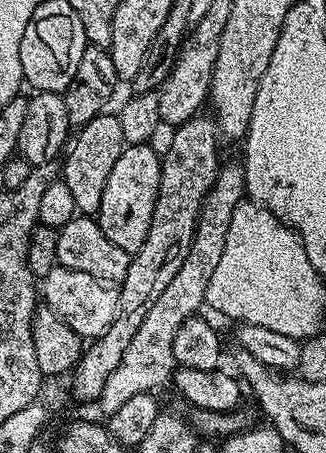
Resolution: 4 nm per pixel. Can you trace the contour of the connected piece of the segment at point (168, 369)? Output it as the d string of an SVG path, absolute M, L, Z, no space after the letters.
M241 163L226 164L219 167L216 182L208 190L202 203L200 216L196 222L196 230L192 238L192 250L188 250L188 258L184 258L184 266L176 273L176 278L168 282L164 294L152 305L152 310L140 322L140 330L124 350L124 358L120 358L120 366L112 370L108 382L104 382L104 390L96 401L96 408L103 412L103 417L109 418L128 398L136 394L154 392L161 384L169 385L176 371L172 342L176 338L176 330L184 321L195 315L205 305L208 281L224 255L224 242L228 242L228 226L232 226L232 214L236 206L241 204L246 196L246 170Z

